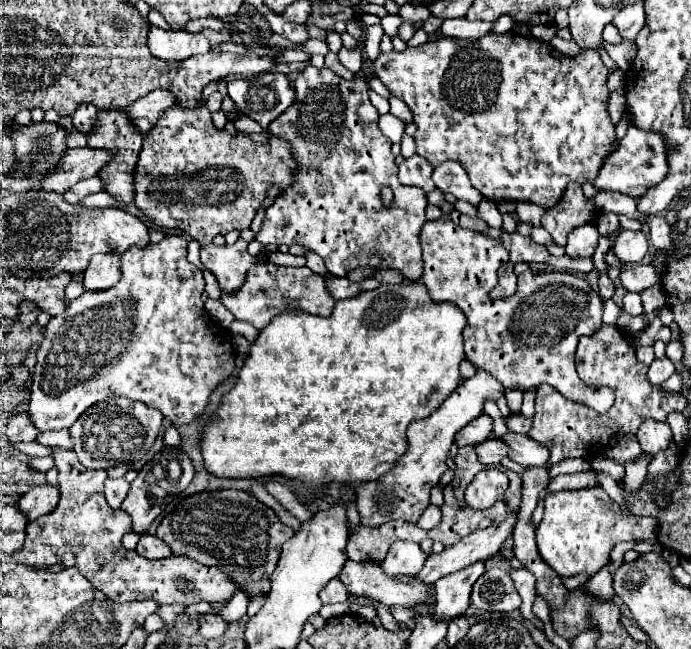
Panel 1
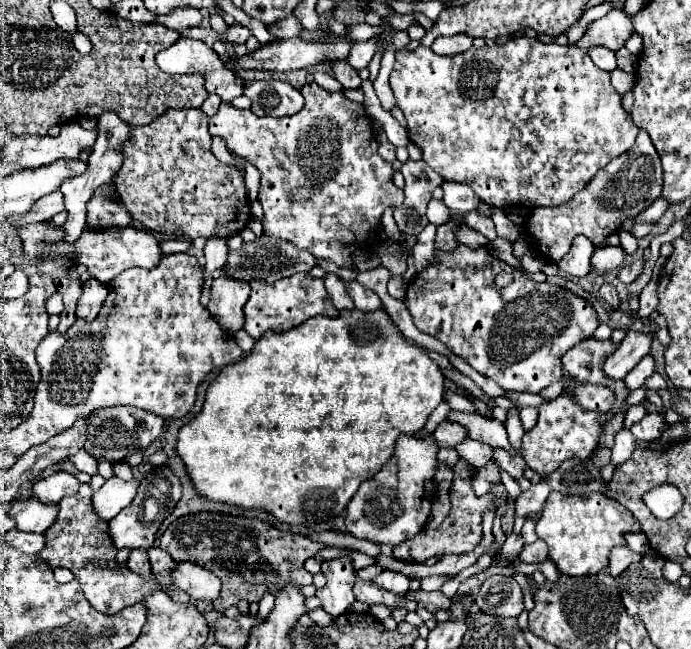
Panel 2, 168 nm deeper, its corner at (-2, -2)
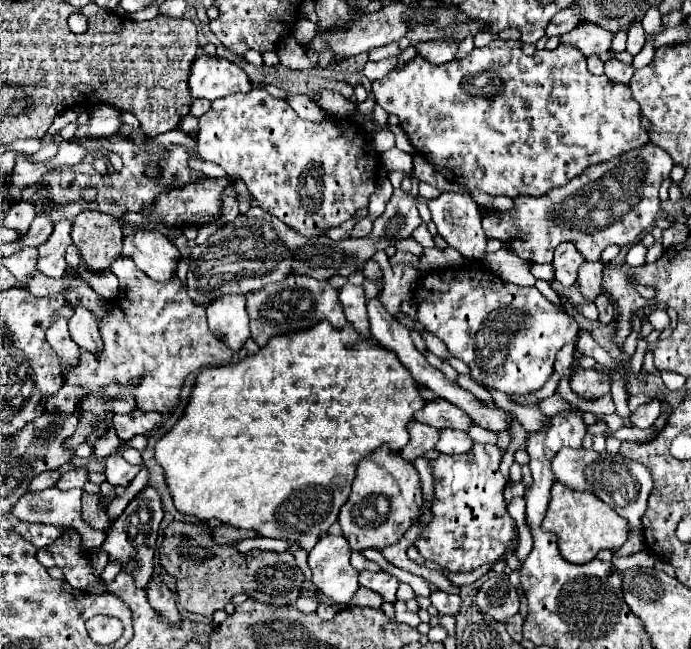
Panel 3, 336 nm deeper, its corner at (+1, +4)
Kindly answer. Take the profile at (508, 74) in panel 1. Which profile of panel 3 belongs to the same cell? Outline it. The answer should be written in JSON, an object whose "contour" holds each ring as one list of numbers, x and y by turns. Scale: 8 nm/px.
{"contour":[[494,39,488,47,474,49,468,57,464,57,460,61,448,61,446,65,430,65,426,59,414,57,406,67,392,69,384,79,374,81,372,83,372,91,374,91,376,103,386,113,396,115,400,119,400,127,408,133,410,143,414,145,414,149,422,157,426,157,436,169,446,169,446,171,438,171,438,173,442,173,452,183,462,183,462,185,466,185,470,189,480,189,480,191,484,191,484,193,488,193,492,197,504,195,504,197,513,199,518,197,518,195,529,195,532,197,546,195,550,189,560,187,560,185,568,183,570,179,574,179,576,175,580,175,586,167,590,167,594,163,610,161,614,157,620,157,622,153,628,153,628,151,638,149,638,147,646,147,650,143,648,133,640,125,640,105,632,97,630,85,610,83,610,79,606,75,596,77,596,75,588,73,586,57,582,57,582,53,578,53,578,49,574,49,570,45,560,45,554,51,542,49,542,51,536,51,532,57,528,57,528,55,522,53,522,43,520,41]]}

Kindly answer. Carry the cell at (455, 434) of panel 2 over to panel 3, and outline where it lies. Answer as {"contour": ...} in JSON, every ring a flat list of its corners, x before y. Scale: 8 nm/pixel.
{"contour":[[410,421,408,433,410,433,410,441,408,441,406,449,400,451,400,457,406,461,414,461,416,457,422,457,426,451,434,449,434,445,438,441,438,429,418,423,418,421]]}

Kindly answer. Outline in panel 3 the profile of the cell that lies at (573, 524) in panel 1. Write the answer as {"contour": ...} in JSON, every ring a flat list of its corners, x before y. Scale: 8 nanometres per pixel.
{"contour":[[554,483,550,491,550,505,542,521,542,529,558,535,562,557,576,565,592,561,600,549,622,547,628,539,628,521,620,517,610,505,590,491,574,491,562,483]]}

